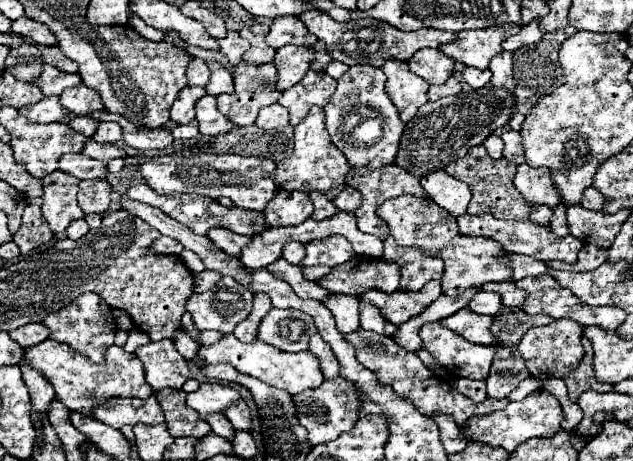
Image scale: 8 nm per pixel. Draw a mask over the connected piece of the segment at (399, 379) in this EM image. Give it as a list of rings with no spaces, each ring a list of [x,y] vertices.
[[[359,327],[353,333],[347,333],[343,337],[347,337],[347,341],[355,347],[357,361],[363,367],[371,369],[377,375],[377,379],[379,379],[381,385],[389,385],[395,393],[399,393],[405,399],[409,399],[419,409],[419,413],[423,413],[427,417],[435,417],[439,413],[441,415],[451,415],[459,427],[465,427],[467,421],[473,415],[483,415],[487,411],[501,409],[501,405],[507,405],[509,403],[507,399],[491,399],[491,397],[487,397],[483,403],[473,403],[465,395],[459,395],[449,383],[445,383],[443,379],[439,379],[437,375],[433,375],[421,363],[421,359],[417,357],[417,353],[407,351],[405,347],[399,347],[393,341],[393,337],[387,337],[387,335],[381,335],[381,333],[375,333],[375,331],[365,331],[363,327]]]

